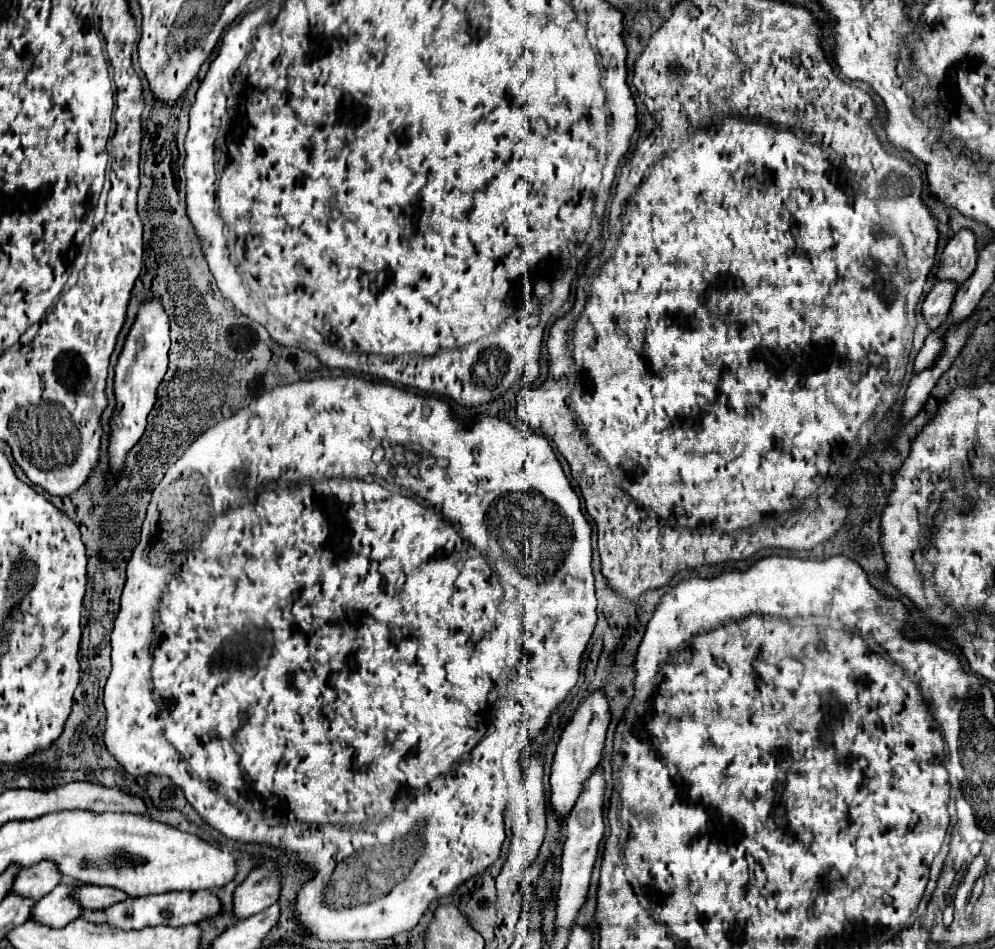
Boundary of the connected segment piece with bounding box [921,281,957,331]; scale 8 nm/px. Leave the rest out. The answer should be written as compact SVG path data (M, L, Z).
M941 281L941 283L935 283L935 287L925 297L921 313L923 313L925 323L927 323L927 327L931 331L937 329L943 323L943 319L947 317L947 311L949 311L949 305L953 301L955 291L957 291L957 285L955 283Z

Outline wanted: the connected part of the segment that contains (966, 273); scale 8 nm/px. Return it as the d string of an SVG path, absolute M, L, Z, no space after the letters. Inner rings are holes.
M959 231L943 249L939 259L939 269L935 281L953 279L961 285L965 279L973 275L977 267L977 251L975 251L975 235L971 231Z

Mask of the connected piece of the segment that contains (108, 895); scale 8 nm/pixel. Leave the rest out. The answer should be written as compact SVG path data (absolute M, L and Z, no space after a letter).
M79 885L75 887L75 899L81 903L83 909L101 911L113 903L121 903L121 899L127 899L129 895L123 891L117 891L115 887L99 887L99 885Z

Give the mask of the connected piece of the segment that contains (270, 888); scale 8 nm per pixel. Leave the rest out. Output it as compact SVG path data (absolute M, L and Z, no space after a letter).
M271 859L265 865L251 871L251 875L235 889L235 917L247 919L269 905L277 903L281 895L281 873L277 863Z

